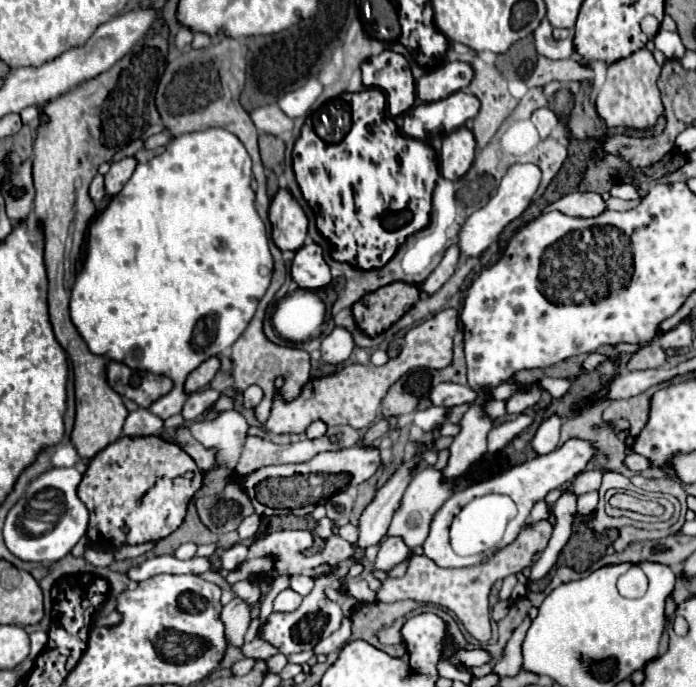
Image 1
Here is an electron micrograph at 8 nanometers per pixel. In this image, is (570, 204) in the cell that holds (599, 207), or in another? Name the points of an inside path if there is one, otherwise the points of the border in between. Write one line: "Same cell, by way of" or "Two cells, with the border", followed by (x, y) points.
Same cell, by way of (584, 206)

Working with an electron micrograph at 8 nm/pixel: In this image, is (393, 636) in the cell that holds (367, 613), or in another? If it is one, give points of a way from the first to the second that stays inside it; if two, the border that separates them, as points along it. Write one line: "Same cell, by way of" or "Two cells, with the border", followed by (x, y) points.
Two cells, with the border (387, 645), (383, 645), (378, 640), (378, 630), (380, 630), (380, 628), (391, 626), (398, 618), (406, 617)

